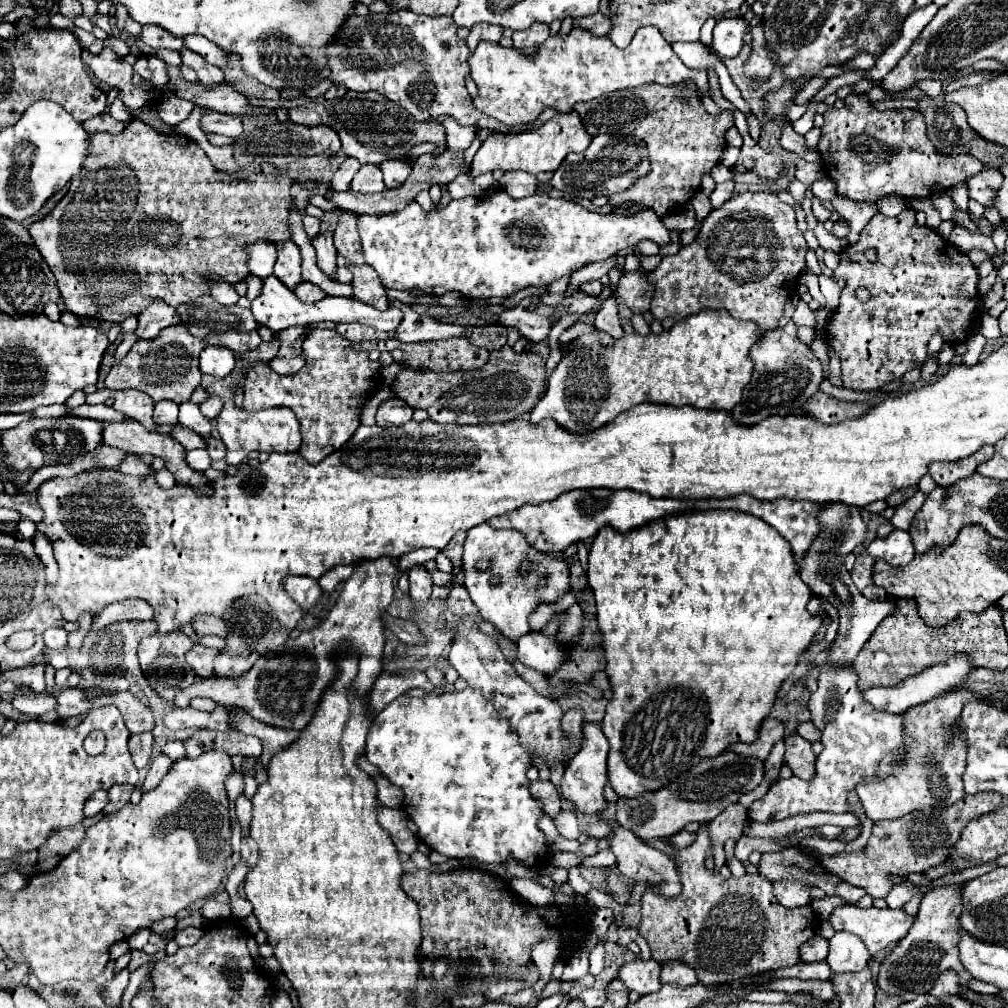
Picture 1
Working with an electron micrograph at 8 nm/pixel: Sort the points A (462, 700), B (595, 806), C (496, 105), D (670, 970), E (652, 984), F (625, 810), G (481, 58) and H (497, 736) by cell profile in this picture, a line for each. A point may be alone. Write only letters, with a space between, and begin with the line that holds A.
A H
B
C G
D
E
F

